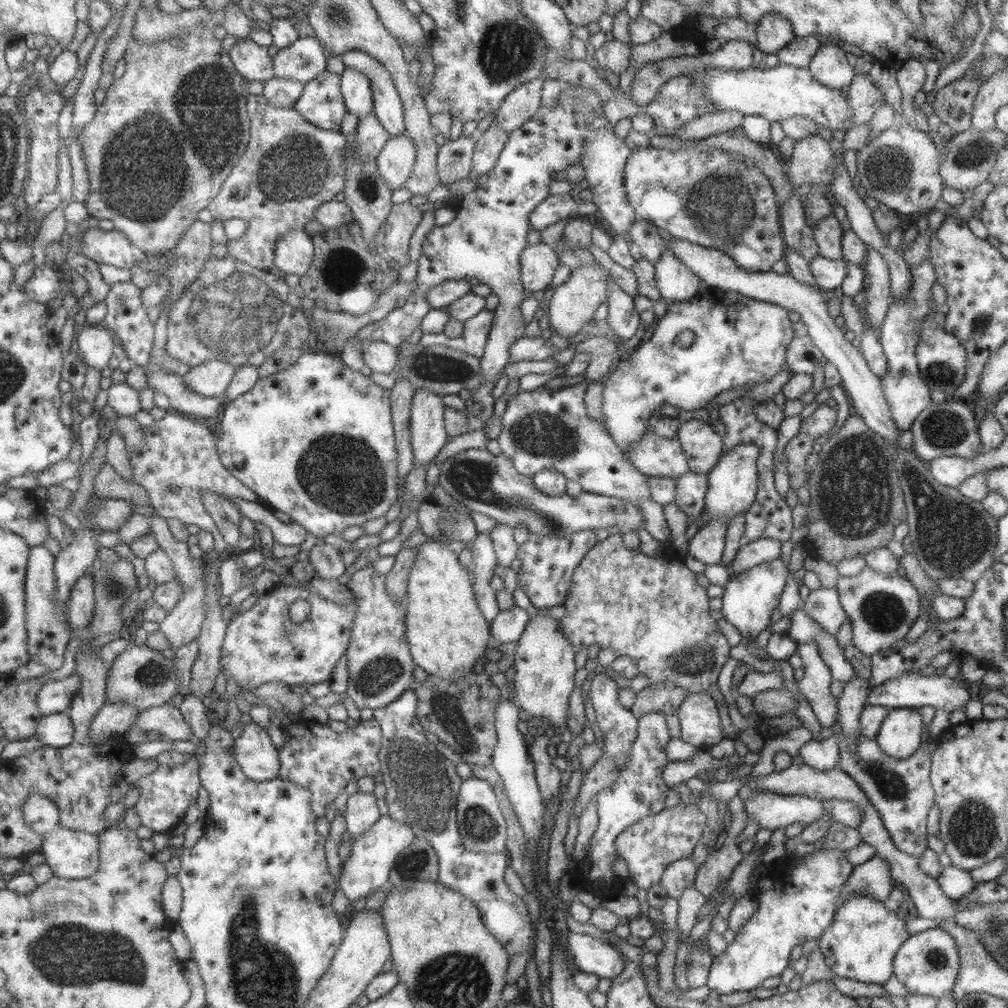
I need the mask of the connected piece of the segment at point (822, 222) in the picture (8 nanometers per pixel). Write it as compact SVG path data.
M831 213L820 218L811 227L814 241L818 246L818 254L831 260L841 259L841 237L844 230L835 215Z

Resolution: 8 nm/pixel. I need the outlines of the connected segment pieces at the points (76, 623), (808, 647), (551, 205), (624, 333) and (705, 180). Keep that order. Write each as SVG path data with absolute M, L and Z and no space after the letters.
M92 572L80 578L72 592L68 604L68 616L71 627L76 632L87 629L93 621L96 607L95 579Z
M804 642L796 650L802 660L803 676L796 682L798 692L804 696L820 725L830 727L838 716L837 697L829 693L832 679L830 668L819 656L814 642Z
M569 193L549 195L532 212L530 221L532 228L540 232L549 226L553 226L553 224L557 224L559 220L570 217L573 213L574 215L570 218L591 214L595 210L598 210L596 204L589 199L583 199L583 197L577 203Z
M611 278L608 279L608 298L607 298L606 322L615 336L623 341L630 339L639 326L639 312L635 310L633 297L623 292Z
M703 145L695 149L680 148L680 150L669 151L668 149L657 149L651 146L634 150L624 166L624 190L627 193L628 202L631 203L637 219L649 221L660 230L663 229L675 238L692 242L704 247L711 247L715 250L722 250L727 253L739 266L741 266L741 252L743 252L743 268L746 271L771 271L771 264L782 259L783 240L780 230L779 206L773 200L773 189L770 187L765 175L755 167L746 166L745 161L731 159L729 154L719 149L711 149Z

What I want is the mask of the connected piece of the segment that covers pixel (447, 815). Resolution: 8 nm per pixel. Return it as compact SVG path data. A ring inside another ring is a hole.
M413 688L407 689L401 698L385 708L378 708L373 712L373 718L382 726L383 744L380 750L382 762L381 773L384 776L383 783L387 788L385 796L388 805L388 814L399 822L409 824L415 830L416 837L422 837L431 842L440 861L439 882L445 884L449 890L457 891L480 907L485 924L489 932L496 935L503 947L509 952L512 962L509 964L508 984L517 984L521 976L525 976L529 960L535 953L535 936L537 932L533 928L533 920L529 914L529 908L523 898L513 894L505 882L505 868L510 864L509 854L497 852L497 854L477 854L469 852L463 844L463 838L459 830L458 822L458 796L463 784L463 778L457 774L457 763L445 758L437 751L435 745L427 740L426 728L418 715L420 698Z

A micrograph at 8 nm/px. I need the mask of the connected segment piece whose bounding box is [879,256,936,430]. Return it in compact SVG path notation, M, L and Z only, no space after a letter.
M928 256L918 264L909 267L910 289L904 299L893 301L892 298L879 328L879 343L885 360L887 360L887 371L879 379L882 386L881 392L887 402L891 419L901 430L908 429L921 411L932 402L928 386L919 378L915 347L917 347L924 320L930 314L928 300L930 299L930 288L933 282L936 282L936 276Z

